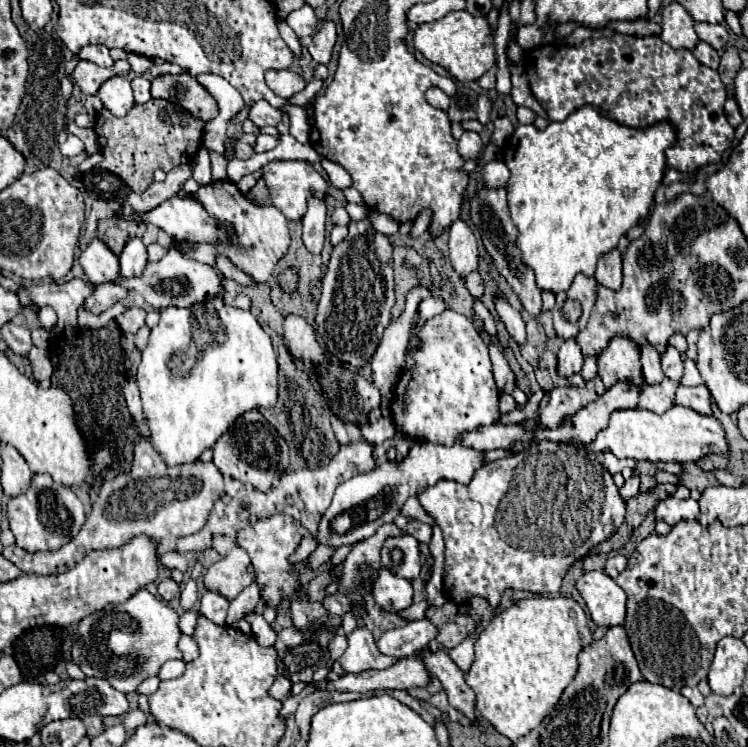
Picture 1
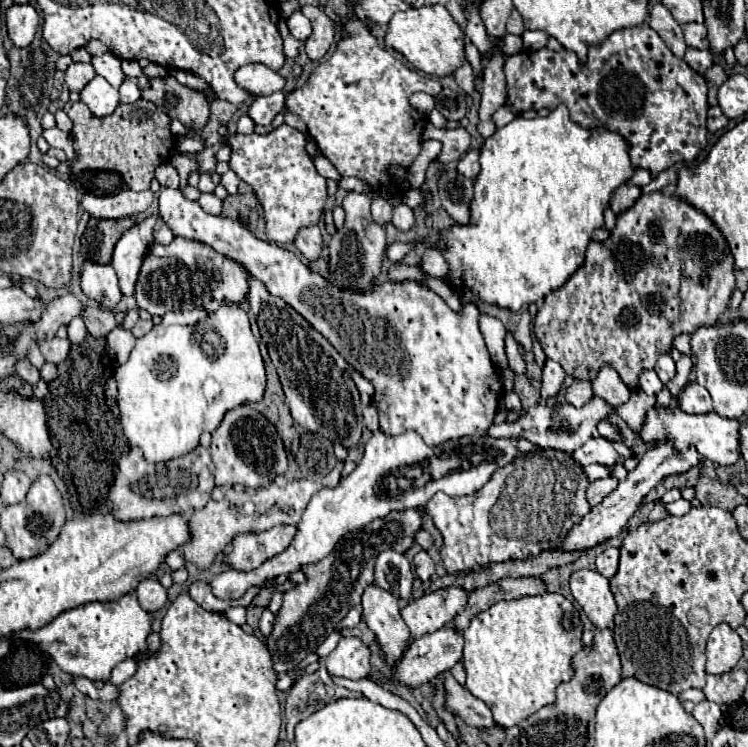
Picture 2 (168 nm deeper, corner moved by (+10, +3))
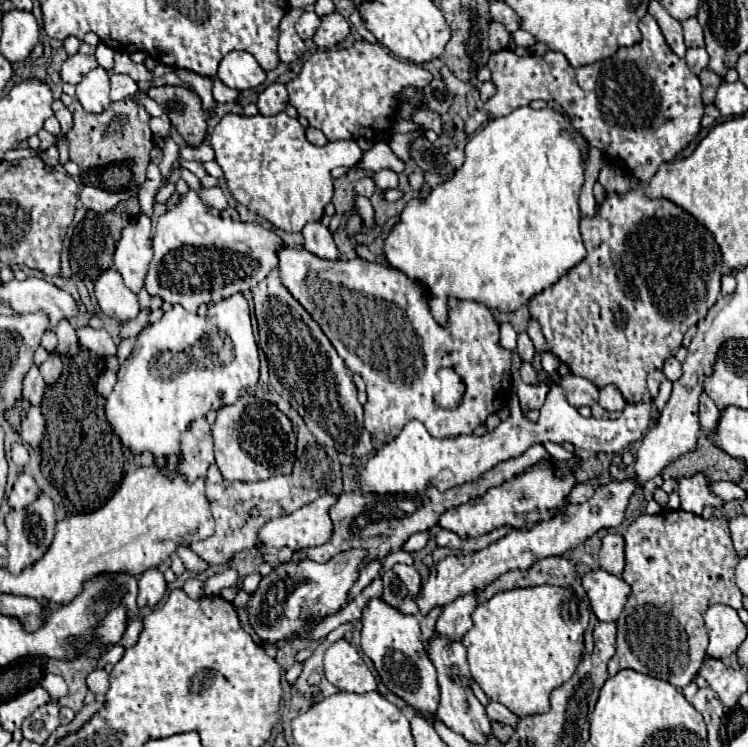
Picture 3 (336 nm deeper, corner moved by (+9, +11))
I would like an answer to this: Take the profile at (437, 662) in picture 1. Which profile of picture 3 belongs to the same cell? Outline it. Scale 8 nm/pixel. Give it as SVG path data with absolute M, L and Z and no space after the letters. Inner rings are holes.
M491 701L487 705L487 715L491 717L491 721L499 721L499 723L505 723L505 725L511 725L511 727L515 727L519 723L519 717L515 713L511 713L505 705L495 703L495 701Z

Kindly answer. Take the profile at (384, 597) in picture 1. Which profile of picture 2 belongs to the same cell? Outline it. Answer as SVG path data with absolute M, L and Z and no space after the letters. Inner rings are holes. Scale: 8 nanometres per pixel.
M368 585L362 595L362 617L376 633L384 661L394 665L408 645L408 627L400 617L400 599L378 585Z

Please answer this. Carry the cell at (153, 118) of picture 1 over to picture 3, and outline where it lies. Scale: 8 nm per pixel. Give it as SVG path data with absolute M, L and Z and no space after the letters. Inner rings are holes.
M75 99L69 105L69 111L73 113L73 127L65 135L67 147L69 147L69 159L75 161L81 169L93 169L99 165L109 165L117 161L131 161L135 183L145 181L145 169L149 165L149 151L153 149L149 119L151 115L137 105L133 99L123 99L117 103L111 103L107 109L107 125L103 123L101 115L83 111L81 103Z

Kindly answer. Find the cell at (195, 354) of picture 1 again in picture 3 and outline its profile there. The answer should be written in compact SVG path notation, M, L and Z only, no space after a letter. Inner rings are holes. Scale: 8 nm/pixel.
M235 293L223 301L211 303L205 317L187 313L181 305L173 305L173 309L167 311L159 323L153 323L137 339L131 357L117 371L117 383L105 403L105 417L113 433L133 455L149 451L155 457L171 457L179 449L181 431L185 431L193 419L207 415L211 409L235 403L239 399L239 391L255 387L257 381L259 351L251 331L249 305L243 293Z

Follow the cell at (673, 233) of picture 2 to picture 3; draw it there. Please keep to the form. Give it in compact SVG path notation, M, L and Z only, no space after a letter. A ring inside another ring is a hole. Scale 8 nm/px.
M635 187L635 189L629 189L625 195L619 195L619 193L607 193L603 203L597 205L597 213L595 217L581 217L581 235L583 235L583 243L585 243L585 249L587 249L587 257L571 267L555 285L551 285L549 289L545 289L543 293L535 295L531 301L529 301L529 311L531 311L531 317L535 317L541 325L541 331L545 335L545 341L549 345L549 351L553 355L559 357L561 363L565 363L569 367L569 371L573 375L581 375L585 379L589 379L597 389L603 389L607 385L615 385L623 399L631 405L637 405L637 403L643 403L643 401L649 401L651 395L647 391L647 383L645 383L645 377L649 375L649 371L655 371L655 369L663 369L663 363L667 357L675 355L677 349L681 347L681 341L683 341L683 333L695 325L699 319L703 319L709 311L709 307L717 301L719 293L721 293L721 251L719 251L719 245L715 243L713 235L695 221L695 217L691 217L687 211L683 211L681 207L677 207L675 203L667 201L667 199L649 199L643 191L643 187Z

